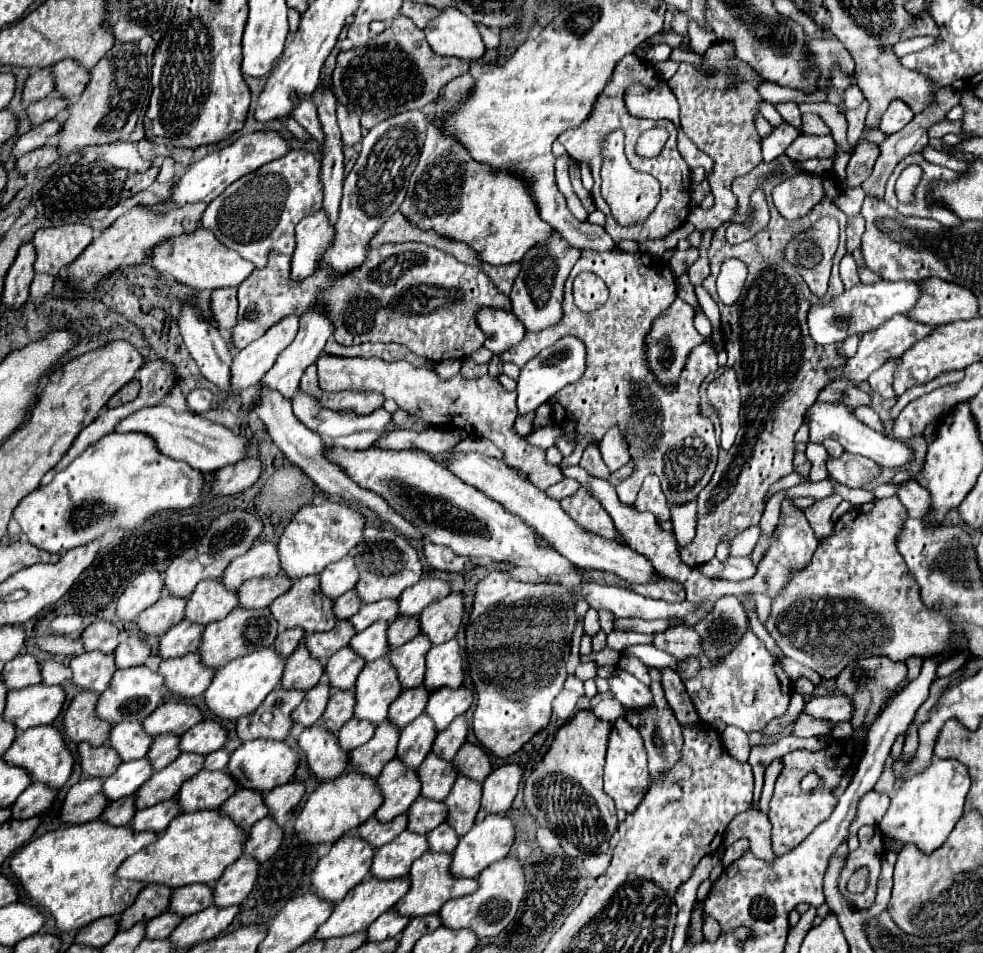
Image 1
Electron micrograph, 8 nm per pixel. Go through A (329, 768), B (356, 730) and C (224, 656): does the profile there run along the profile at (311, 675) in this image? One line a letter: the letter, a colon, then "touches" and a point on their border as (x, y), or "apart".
A: apart
B: apart
C: apart

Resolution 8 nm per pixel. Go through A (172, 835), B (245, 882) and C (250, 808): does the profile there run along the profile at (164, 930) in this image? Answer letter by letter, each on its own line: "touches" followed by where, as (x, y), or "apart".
A: apart
B: apart
C: apart

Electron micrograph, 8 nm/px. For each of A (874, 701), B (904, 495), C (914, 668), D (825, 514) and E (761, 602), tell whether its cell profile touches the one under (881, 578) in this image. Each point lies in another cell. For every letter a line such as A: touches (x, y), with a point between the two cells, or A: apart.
A: touches (869, 657)
B: touches (902, 504)
C: touches (914, 657)
D: touches (831, 533)
E: touches (769, 611)

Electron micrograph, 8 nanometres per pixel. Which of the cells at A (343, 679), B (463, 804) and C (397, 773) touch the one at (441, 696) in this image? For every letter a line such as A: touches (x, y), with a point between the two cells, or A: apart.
A: apart
B: apart
C: apart

